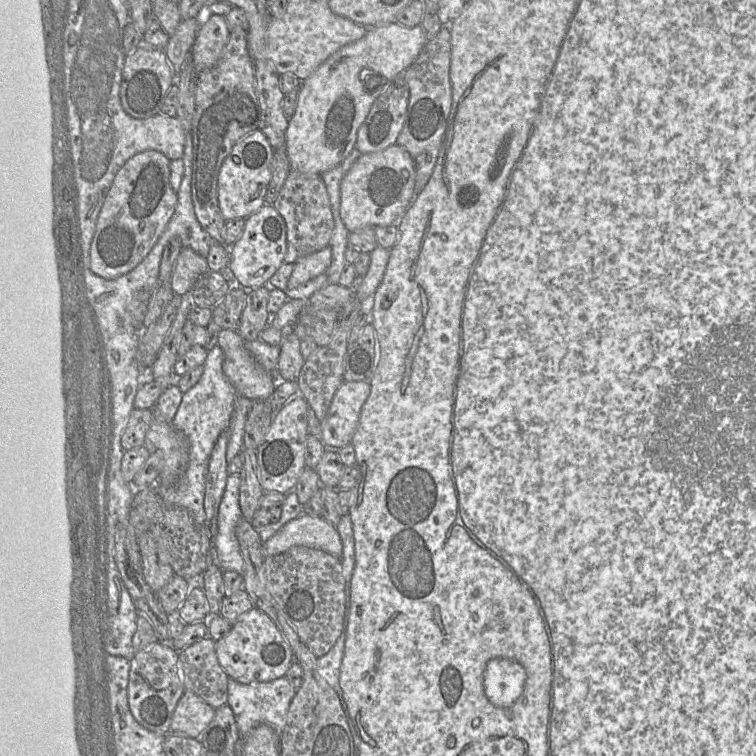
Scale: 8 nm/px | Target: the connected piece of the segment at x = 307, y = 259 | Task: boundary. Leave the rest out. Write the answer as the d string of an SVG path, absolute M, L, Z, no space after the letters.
M329 246L299 259L294 263L288 287L297 288L321 274L327 274L331 261L332 250Z

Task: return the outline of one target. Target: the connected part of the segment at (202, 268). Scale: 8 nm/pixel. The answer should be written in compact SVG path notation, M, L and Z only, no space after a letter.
M183 247L173 268L171 286L177 296L187 295L196 280L209 270L207 259L189 247Z

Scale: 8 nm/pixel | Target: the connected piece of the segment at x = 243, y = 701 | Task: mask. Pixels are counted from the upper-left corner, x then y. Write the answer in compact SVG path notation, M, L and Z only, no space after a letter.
M286 676L269 682L252 684L242 684L229 678L227 704L234 713L239 738L243 738L252 729L261 724L269 725L280 736L286 725L289 706L296 691L297 689Z

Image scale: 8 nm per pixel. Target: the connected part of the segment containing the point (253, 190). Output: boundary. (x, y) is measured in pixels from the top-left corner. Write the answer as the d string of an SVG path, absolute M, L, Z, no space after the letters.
M259 129L237 142L222 163L218 175L218 204L224 220L248 216L265 205L265 193L271 179L274 148Z

